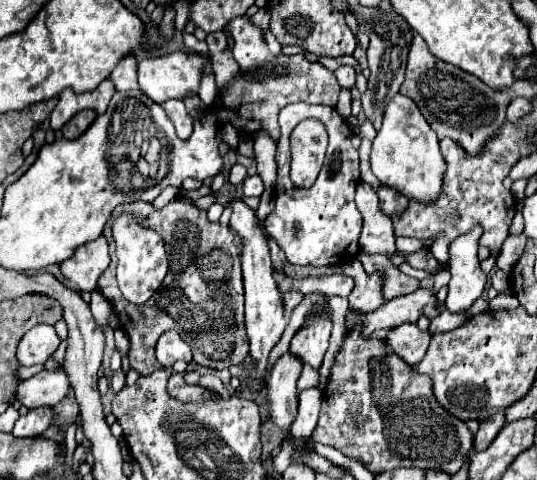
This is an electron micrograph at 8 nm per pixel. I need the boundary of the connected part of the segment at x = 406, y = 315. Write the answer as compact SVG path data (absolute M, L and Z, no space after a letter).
M420 287L410 295L402 295L384 303L382 307L378 307L378 311L372 311L370 315L354 315L350 311L346 315L348 321L346 329L350 329L360 321L364 323L364 335L372 335L376 329L398 327L402 323L416 323L416 319L422 315L432 319L444 309L444 303L440 303L430 289Z

